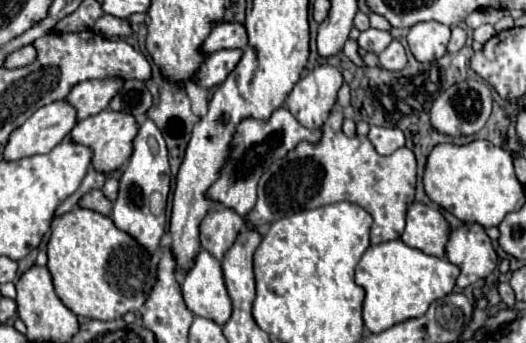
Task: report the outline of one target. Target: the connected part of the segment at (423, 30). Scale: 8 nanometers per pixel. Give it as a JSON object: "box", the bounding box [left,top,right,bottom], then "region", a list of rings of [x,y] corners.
{"box":[407,21,449,61],"region":[[[427,21],[413,25],[407,35],[407,43],[411,53],[417,61],[433,61],[447,53],[447,41],[449,41],[449,27],[437,21]]]}

